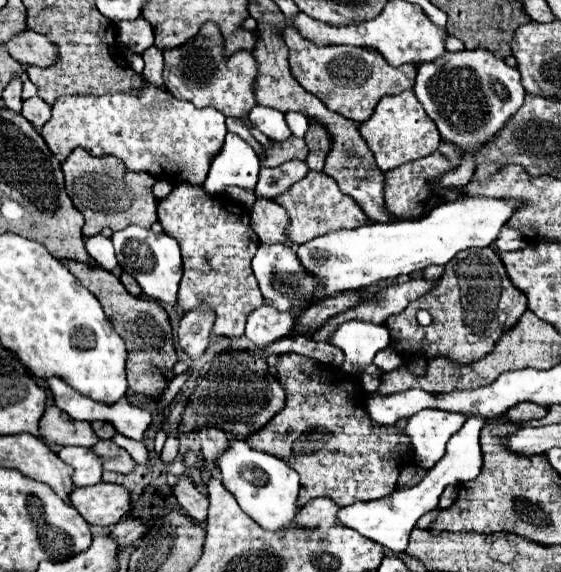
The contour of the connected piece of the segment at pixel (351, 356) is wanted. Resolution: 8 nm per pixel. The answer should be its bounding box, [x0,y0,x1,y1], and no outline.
[329,320,391,374]

